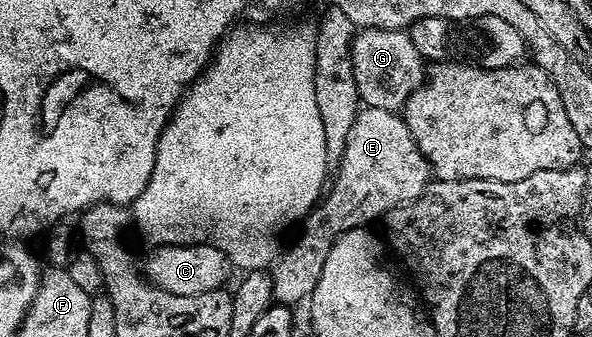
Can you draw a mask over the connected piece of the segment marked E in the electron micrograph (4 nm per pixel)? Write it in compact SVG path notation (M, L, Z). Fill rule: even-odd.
M382 108L359 109L336 166L338 171L335 174L333 171L324 197L305 215L306 227L302 235L287 254L285 251L277 259L273 267L275 303L295 304L301 298L302 301L309 299L320 280L324 260L328 260L328 252L341 234L369 227L369 222L377 218L379 221L403 202L415 202L432 181L430 161L420 152L416 140L412 140L405 117Z

